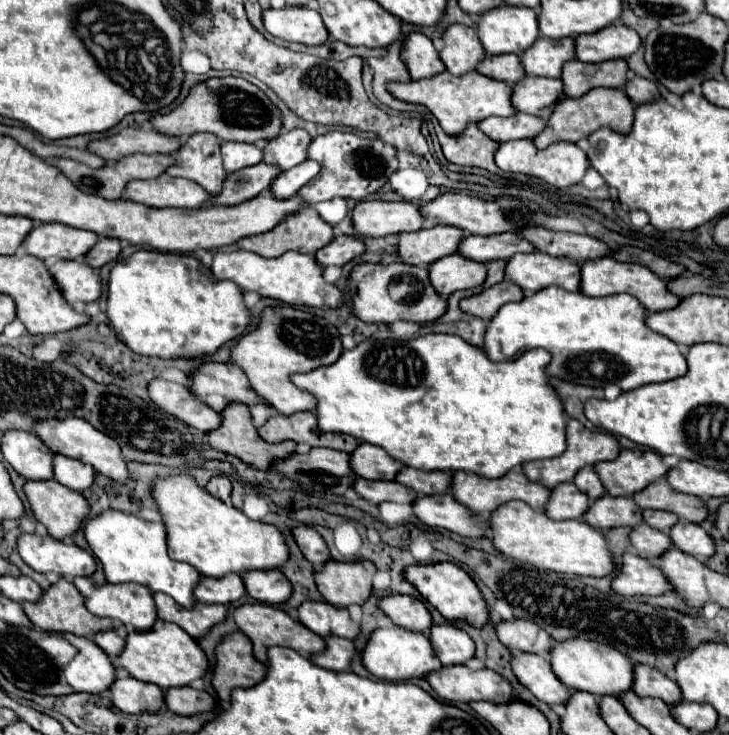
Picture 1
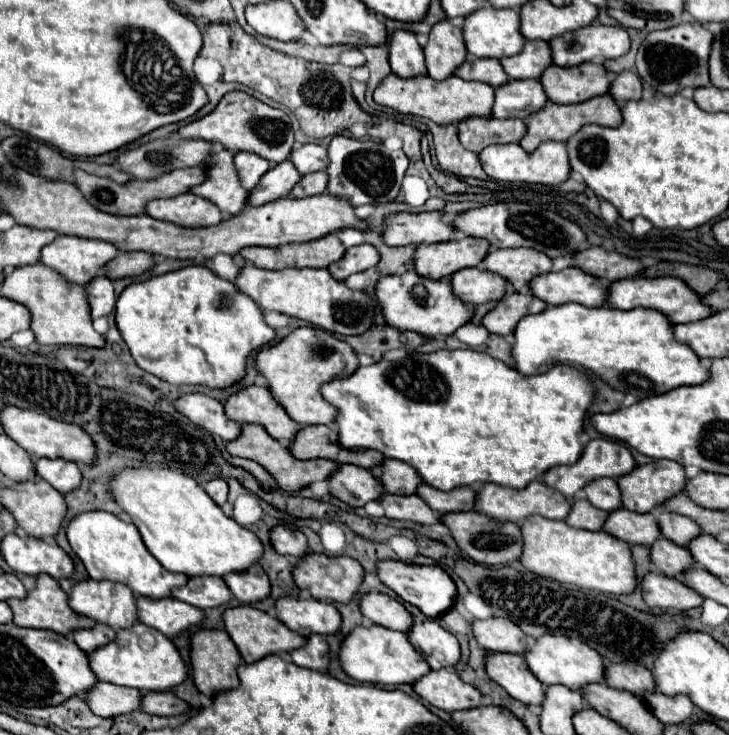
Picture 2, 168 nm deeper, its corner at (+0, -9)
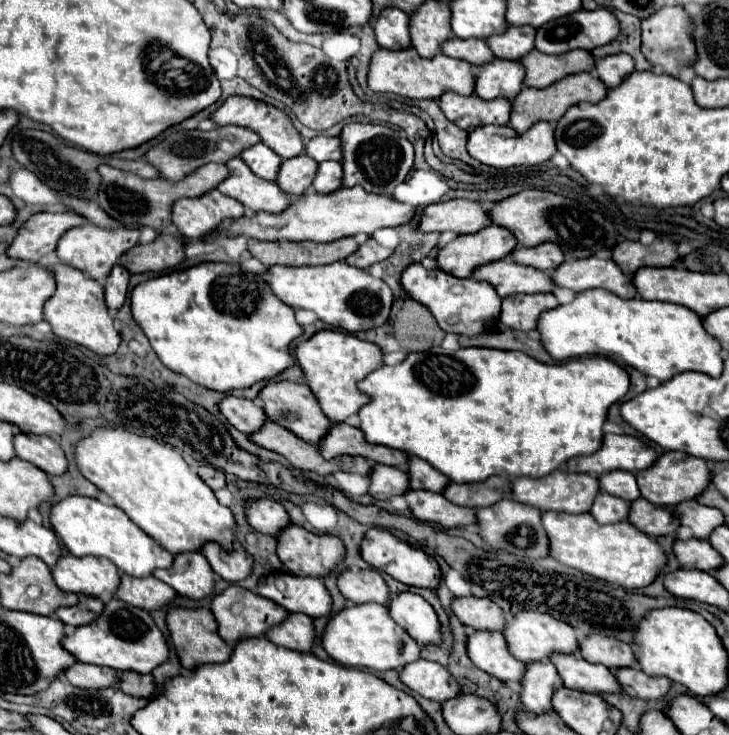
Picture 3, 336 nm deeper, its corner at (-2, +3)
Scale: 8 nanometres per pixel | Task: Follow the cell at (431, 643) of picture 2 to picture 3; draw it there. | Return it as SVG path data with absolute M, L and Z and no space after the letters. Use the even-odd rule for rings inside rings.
M403 592L399 596L393 596L389 602L389 614L421 646L441 644L443 634L439 616L433 606L419 594Z

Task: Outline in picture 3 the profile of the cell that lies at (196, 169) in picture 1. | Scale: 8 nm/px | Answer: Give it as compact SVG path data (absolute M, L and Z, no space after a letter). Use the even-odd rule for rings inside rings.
M239 156L231 158L227 162L227 168L227 180L219 182L217 186L221 194L239 200L245 208L253 212L281 212L289 206L291 198L283 194L275 182L259 180L259 176L255 176Z

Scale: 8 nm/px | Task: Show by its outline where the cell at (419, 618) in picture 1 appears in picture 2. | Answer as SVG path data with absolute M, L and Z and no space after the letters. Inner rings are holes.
M367 592L359 602L359 610L373 624L385 626L389 630L407 632L411 624L411 614L405 610L401 602L383 594L383 592Z

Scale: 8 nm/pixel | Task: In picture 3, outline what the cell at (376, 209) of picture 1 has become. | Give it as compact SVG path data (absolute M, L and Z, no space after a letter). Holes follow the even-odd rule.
M447 200L429 204L419 220L419 228L423 228L423 232L451 230L455 234L473 234L487 224L487 212L477 202L469 200Z

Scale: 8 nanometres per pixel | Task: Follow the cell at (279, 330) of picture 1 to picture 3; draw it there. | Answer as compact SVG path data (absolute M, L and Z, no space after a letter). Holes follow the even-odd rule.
M319 330L309 340L299 342L295 346L295 358L303 370L305 384L317 396L323 414L333 422L345 422L367 404L367 396L357 390L357 382L383 364L381 350L373 342L337 330Z

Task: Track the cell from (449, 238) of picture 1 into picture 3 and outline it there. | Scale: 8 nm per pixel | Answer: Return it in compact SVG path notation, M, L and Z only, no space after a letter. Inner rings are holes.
M497 224L475 234L461 234L437 252L437 266L457 278L469 278L473 268L505 258L517 246L515 236Z

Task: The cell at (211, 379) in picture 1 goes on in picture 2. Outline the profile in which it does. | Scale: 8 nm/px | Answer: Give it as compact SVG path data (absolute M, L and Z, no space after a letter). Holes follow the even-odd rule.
M249 386L239 390L223 406L231 420L237 420L239 424L261 424L269 436L285 444L291 444L303 428L289 418L285 408L273 400L273 394L265 386Z

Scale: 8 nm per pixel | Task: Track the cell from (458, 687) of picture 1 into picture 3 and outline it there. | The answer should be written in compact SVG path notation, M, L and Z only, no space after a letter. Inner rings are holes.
M417 660L413 664L407 664L401 670L401 682L413 692L437 702L445 702L461 694L459 684L451 680L451 672L431 660Z

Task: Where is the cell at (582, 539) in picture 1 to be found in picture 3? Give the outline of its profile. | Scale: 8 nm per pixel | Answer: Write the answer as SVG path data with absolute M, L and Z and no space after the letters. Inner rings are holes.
M543 512L543 528L549 538L549 554L571 568L577 568L589 576L619 584L627 590L643 588L653 582L657 572L665 566L665 554L661 546L639 532L627 520L615 524L597 524L589 512L585 514L561 514L561 512Z

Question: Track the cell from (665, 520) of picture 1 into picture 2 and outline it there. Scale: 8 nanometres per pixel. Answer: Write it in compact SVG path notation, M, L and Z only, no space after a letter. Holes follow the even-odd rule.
M663 510L657 516L657 522L659 522L661 534L679 546L687 546L693 538L703 534L701 526L695 520L681 516L681 514L675 514L671 510Z

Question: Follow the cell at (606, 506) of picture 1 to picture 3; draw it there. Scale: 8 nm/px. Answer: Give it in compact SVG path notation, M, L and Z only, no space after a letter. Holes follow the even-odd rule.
M637 498L635 502L631 502L627 520L643 534L655 536L655 538L673 534L679 528L679 520L669 508L655 506L645 498Z

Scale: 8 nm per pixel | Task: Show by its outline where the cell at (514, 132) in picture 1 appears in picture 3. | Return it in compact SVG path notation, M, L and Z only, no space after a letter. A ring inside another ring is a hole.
M445 92L439 98L439 106L445 116L465 132L487 124L507 126L511 120L511 102L505 98L481 100L479 96L459 96L455 92Z

